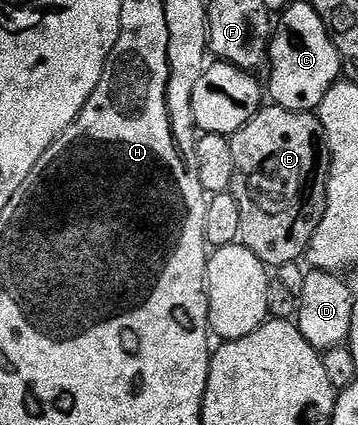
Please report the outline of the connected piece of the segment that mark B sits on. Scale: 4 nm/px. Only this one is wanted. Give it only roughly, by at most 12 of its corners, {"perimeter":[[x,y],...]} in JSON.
{"perimeter":[[265,105],[231,135],[239,245],[305,257],[324,215],[320,119]]}

